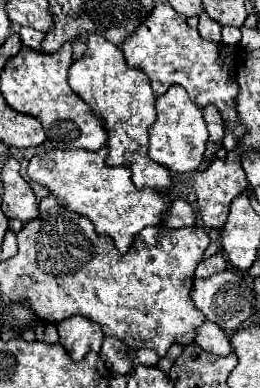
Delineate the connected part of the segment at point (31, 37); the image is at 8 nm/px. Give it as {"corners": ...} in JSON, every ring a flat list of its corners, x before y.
{"corners":[[28,26,20,28,18,34,20,34,20,40,22,40,22,46,26,46,26,48,30,48,30,50,38,50,42,38,46,36,46,34,40,34,38,30,30,30]]}

